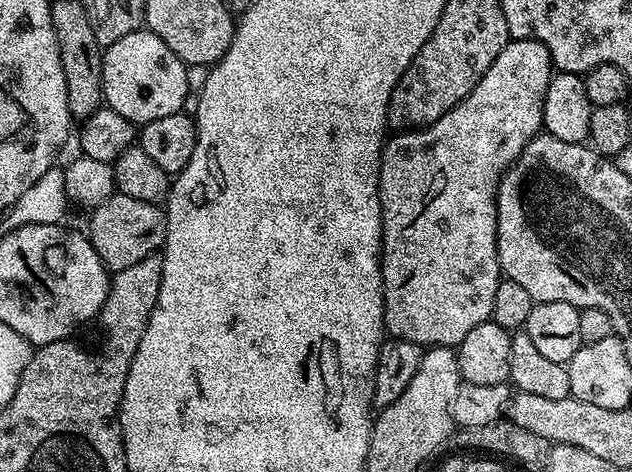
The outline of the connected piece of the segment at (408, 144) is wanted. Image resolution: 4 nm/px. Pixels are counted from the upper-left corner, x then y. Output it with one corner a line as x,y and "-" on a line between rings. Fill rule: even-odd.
509,40
496,54
496,62
484,70
484,78
472,86
470,93
448,114
436,122
417,130
402,130
399,136
391,135
382,145
382,165
378,171
378,197
382,207
382,299
386,309
384,328
395,340
407,340
428,348
454,348
475,326
480,326
492,314
492,302
496,302
496,286
504,279
498,261
498,184
502,173
518,159
518,155
528,146
528,142
543,131
544,94
548,94
548,82
554,76
555,57
548,46
538,40

